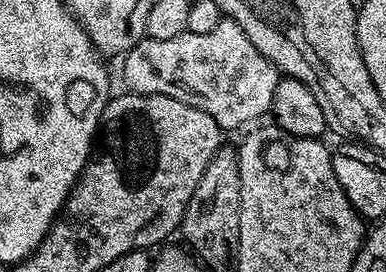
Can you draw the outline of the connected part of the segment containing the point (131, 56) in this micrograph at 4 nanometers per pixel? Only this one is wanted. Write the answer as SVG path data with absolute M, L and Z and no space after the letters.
M221 17L214 32L185 32L171 40L154 40L145 36L123 55L122 62L124 82L128 85L125 87L131 93L157 94L182 100L182 104L190 104L214 116L224 132L259 123L263 119L260 117L271 111L282 77L276 65L250 44L250 36L242 32L240 25L226 17Z

